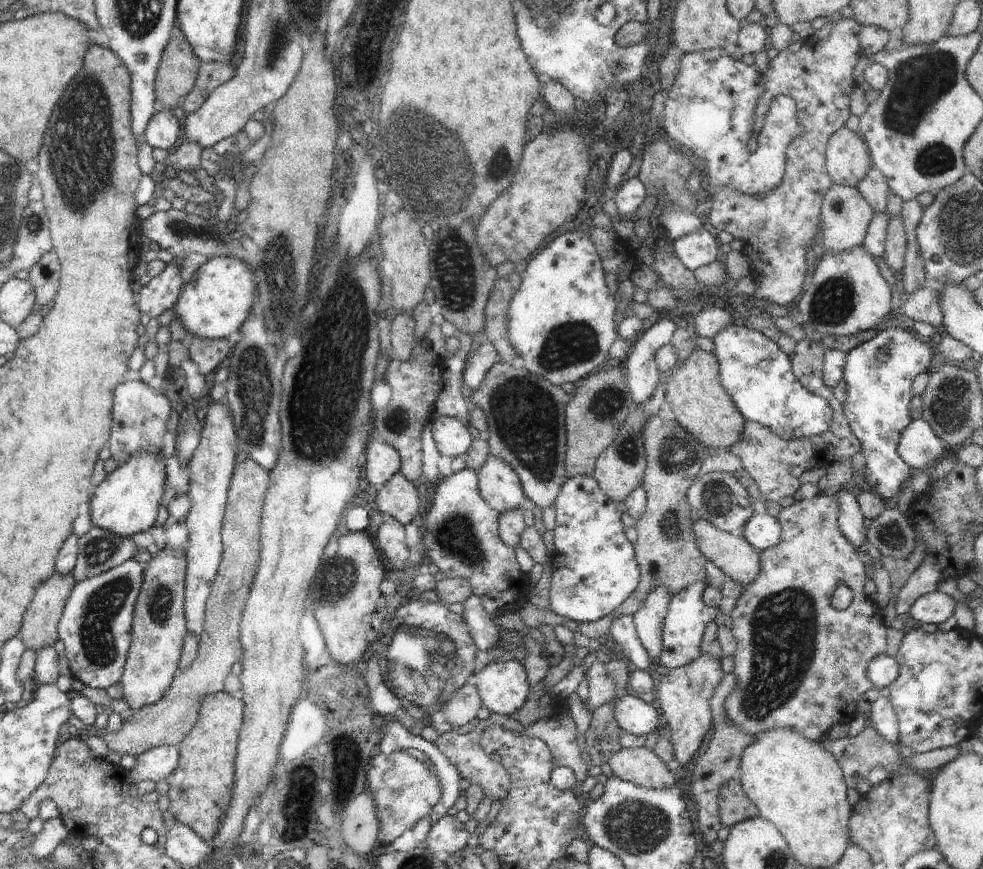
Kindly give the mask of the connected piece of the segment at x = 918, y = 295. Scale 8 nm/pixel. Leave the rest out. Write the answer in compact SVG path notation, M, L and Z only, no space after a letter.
M928 285L925 288L914 291L911 296L903 301L898 316L908 323L914 321L927 322L932 326L940 326L943 320L943 312L937 303L938 288Z

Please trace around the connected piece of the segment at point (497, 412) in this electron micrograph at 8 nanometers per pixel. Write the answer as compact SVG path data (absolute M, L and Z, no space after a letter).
M498 361L488 369L483 383L468 401L484 411L489 428L485 435L489 451L512 467L531 506L543 509L554 506L562 485L568 480L565 473L565 408L572 397L521 365L513 367Z

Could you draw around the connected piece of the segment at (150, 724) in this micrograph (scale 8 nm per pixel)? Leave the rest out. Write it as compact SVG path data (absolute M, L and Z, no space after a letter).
M248 458L239 464L235 464L227 494L221 530L223 542L222 562L220 562L220 570L218 570L218 574L214 578L210 596L205 604L203 631L201 639L198 641L197 658L189 668L176 672L172 684L162 700L137 710L131 720L123 722L122 728L118 732L106 733L102 739L110 752L116 751L121 755L130 754L130 756L136 756L160 745L177 745L181 743L182 739L196 724L199 708L204 697L224 691L225 678L230 674L232 666L241 662L243 656L243 646L240 640L241 620L246 601L248 600L248 594L250 594L253 580L259 567L261 551L260 525L265 494L269 484L270 473L265 468L262 468L254 459Z

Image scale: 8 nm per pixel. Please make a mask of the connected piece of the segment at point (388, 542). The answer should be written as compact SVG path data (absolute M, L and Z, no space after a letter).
M389 516L378 526L374 543L379 544L378 551L396 569L404 571L408 568L407 560L410 551L408 545L406 545L404 525L400 524L395 518Z

